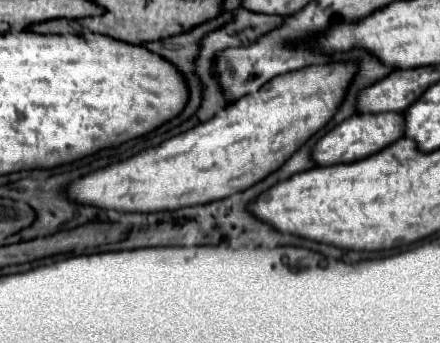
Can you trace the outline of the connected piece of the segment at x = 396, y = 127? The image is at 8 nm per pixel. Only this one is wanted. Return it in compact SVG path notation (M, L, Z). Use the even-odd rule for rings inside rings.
M385 112L385 114L357 114L339 126L335 126L331 132L327 132L313 148L313 160L319 166L331 166L331 164L343 164L343 162L357 162L361 158L367 158L371 154L381 152L391 142L397 142L403 138L405 132L405 114L403 112Z

